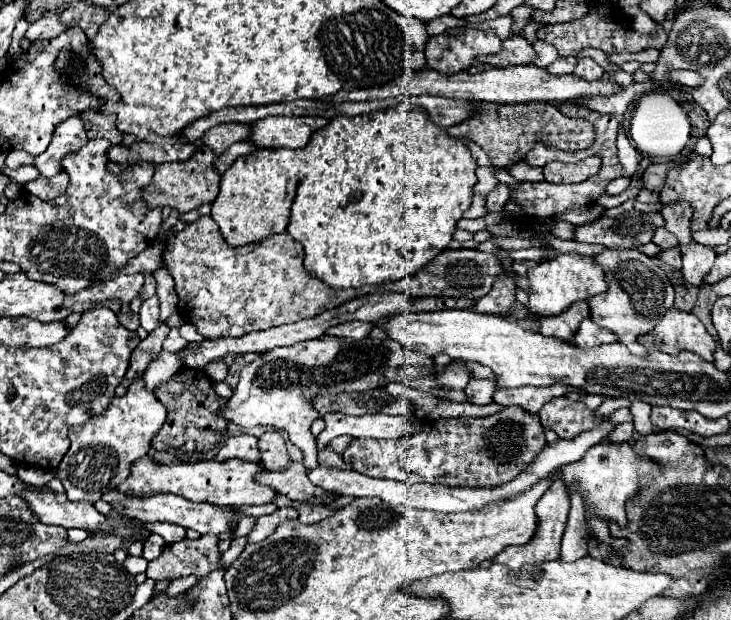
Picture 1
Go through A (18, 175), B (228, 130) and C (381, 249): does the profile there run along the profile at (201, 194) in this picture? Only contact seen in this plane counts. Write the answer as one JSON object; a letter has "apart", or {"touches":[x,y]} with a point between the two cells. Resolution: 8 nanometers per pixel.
{"A":"apart","B":{"touches":[210,148]},"C":{"touches":[218,190]}}

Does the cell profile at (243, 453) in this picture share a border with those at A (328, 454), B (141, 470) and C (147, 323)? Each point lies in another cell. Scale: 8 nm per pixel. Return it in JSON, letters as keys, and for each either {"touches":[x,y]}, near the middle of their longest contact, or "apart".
{"A":"apart","B":{"touches":[236,458]},"C":"apart"}

